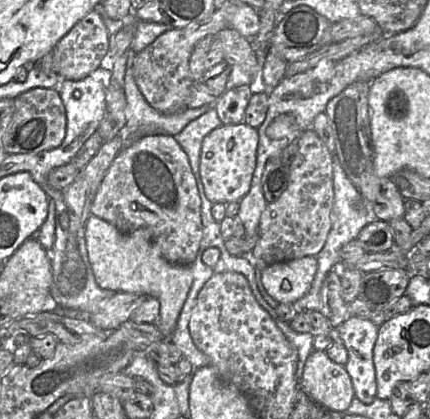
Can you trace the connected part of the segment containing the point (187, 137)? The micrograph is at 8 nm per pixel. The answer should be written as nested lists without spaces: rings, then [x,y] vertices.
[[[215,107],[188,123],[185,128],[177,134],[175,139],[188,155],[189,163],[194,174],[195,180],[201,180],[199,173],[200,153],[203,139],[212,130],[221,126],[223,123],[218,117]]]

